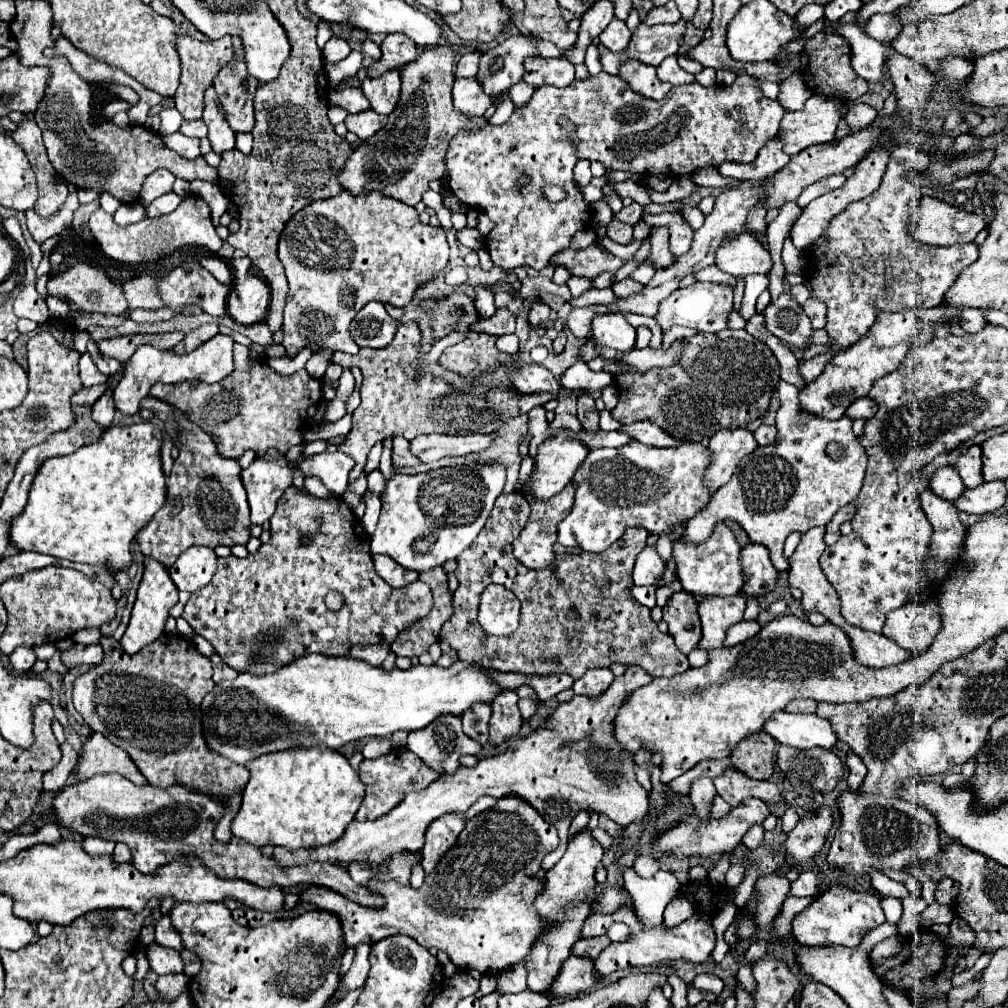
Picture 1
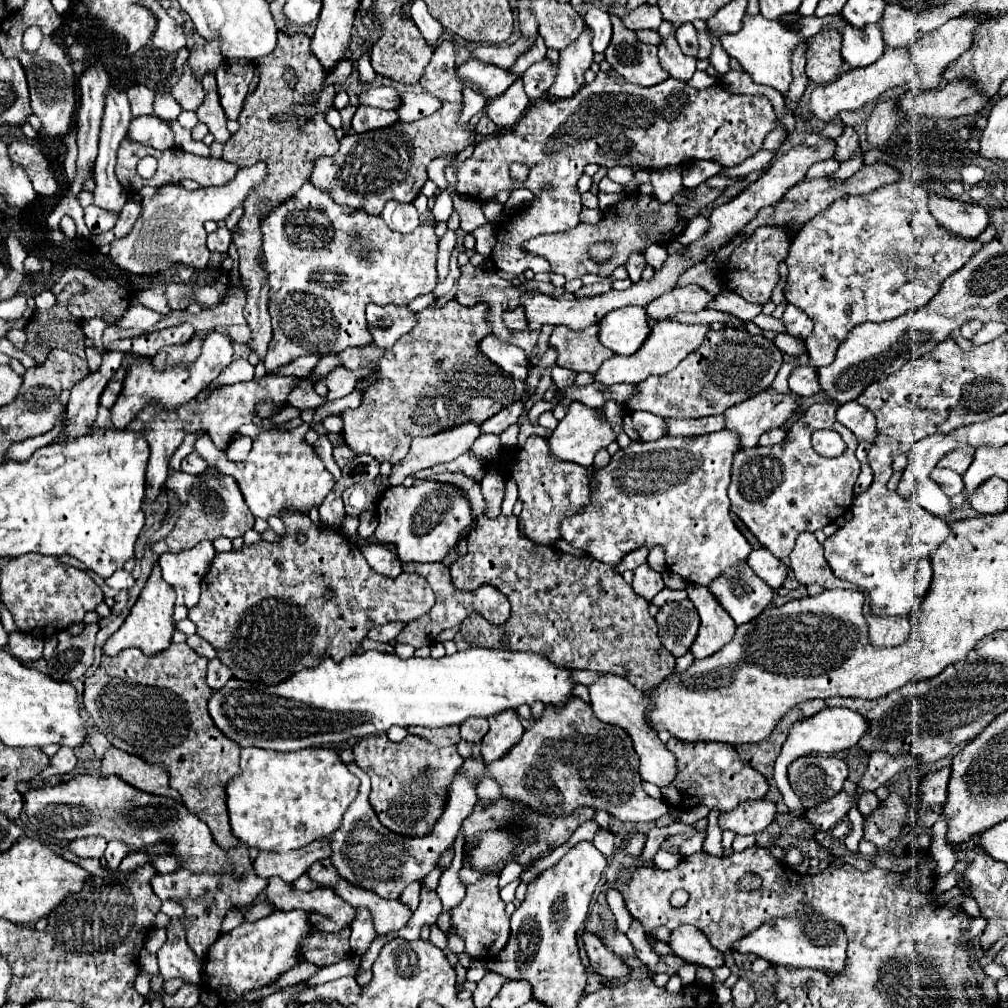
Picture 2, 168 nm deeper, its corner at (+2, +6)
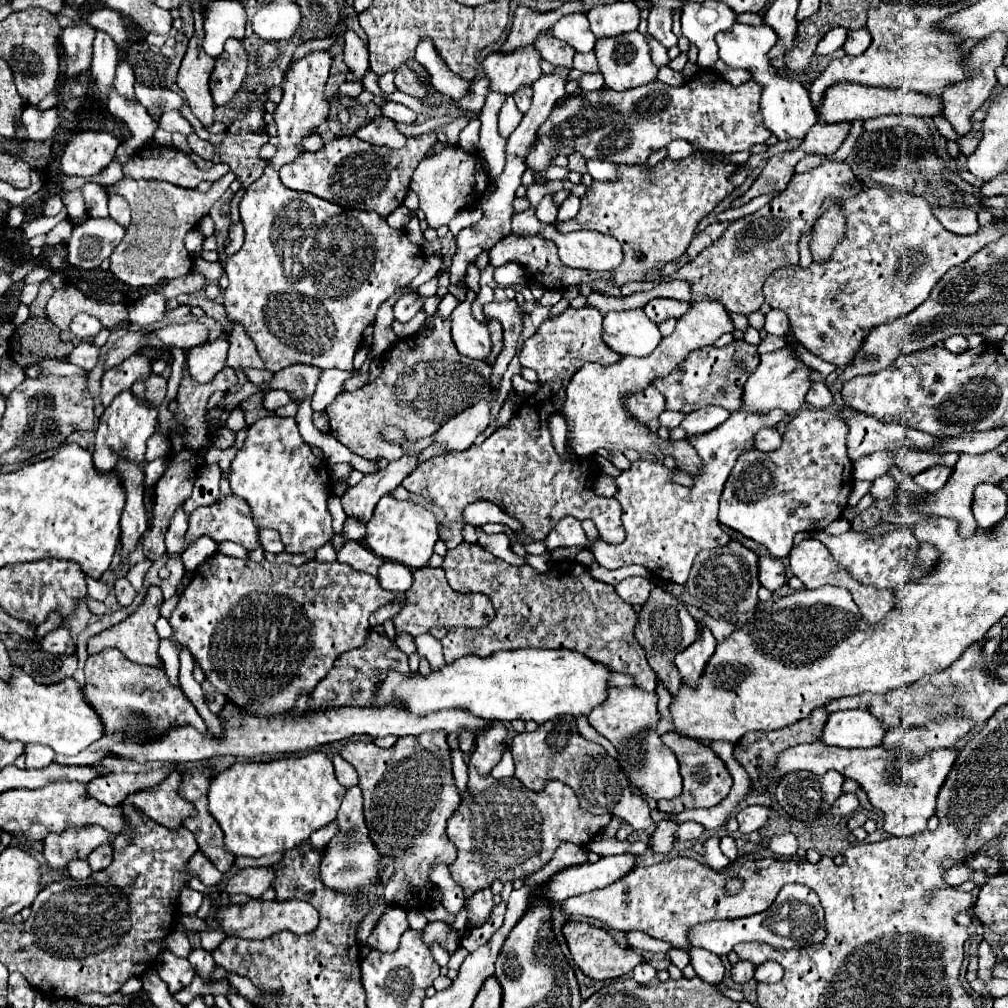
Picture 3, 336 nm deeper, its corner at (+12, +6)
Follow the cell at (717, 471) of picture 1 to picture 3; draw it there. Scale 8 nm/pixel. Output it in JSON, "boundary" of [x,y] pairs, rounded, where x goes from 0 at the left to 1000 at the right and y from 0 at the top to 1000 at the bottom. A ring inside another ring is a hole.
{"boundary":[[[776,344],[766,350],[758,350],[754,354],[752,366],[746,370],[742,380],[738,382],[738,394],[736,394],[736,404],[734,408],[740,410],[752,410],[760,412],[768,406],[774,406],[778,410],[790,410],[798,402],[798,394],[804,382],[804,372],[802,364],[796,362],[784,348],[784,344]]]}

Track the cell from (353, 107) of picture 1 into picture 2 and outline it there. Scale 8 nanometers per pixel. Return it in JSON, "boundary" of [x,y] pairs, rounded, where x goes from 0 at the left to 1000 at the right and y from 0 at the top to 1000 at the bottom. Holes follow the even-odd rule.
{"boundary":[[[367,86],[357,94],[357,102],[377,108],[395,108],[395,90],[391,86]]]}

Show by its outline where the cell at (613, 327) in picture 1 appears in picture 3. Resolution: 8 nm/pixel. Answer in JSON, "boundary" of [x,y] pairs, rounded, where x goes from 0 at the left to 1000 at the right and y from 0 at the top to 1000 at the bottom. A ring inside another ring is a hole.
{"boundary":[[[637,307],[603,309],[597,320],[597,338],[613,352],[641,354],[651,346],[657,332]]]}

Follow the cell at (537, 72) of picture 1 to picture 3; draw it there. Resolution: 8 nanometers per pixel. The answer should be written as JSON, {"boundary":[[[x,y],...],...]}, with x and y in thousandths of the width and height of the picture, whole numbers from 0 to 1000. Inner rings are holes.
{"boundary":[[[522,84],[522,86],[514,88],[514,90],[510,92],[510,100],[512,100],[514,108],[516,108],[518,112],[522,112],[522,110],[526,108],[526,104],[528,104],[528,86]]]}

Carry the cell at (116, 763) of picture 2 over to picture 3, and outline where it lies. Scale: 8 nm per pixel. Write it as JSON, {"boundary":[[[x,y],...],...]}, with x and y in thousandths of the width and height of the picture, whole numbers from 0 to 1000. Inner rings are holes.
{"boundary":[[[171,765],[159,779],[141,783],[137,787],[127,789],[121,797],[133,799],[159,818],[167,822],[175,822],[181,818],[181,813],[192,809],[192,799],[177,791],[177,779],[179,779],[179,767]]]}

